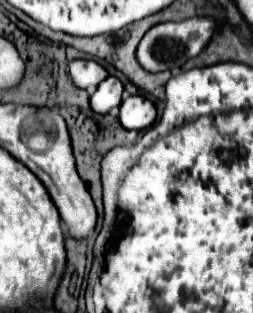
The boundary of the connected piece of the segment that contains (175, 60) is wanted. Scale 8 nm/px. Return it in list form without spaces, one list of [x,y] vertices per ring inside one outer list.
[[[192,17],[192,19],[184,19],[180,23],[158,23],[142,37],[142,41],[136,49],[136,59],[150,73],[180,67],[188,59],[196,57],[208,45],[208,41],[212,39],[212,33],[214,33],[216,27],[218,27],[216,21],[206,19],[206,17]]]

